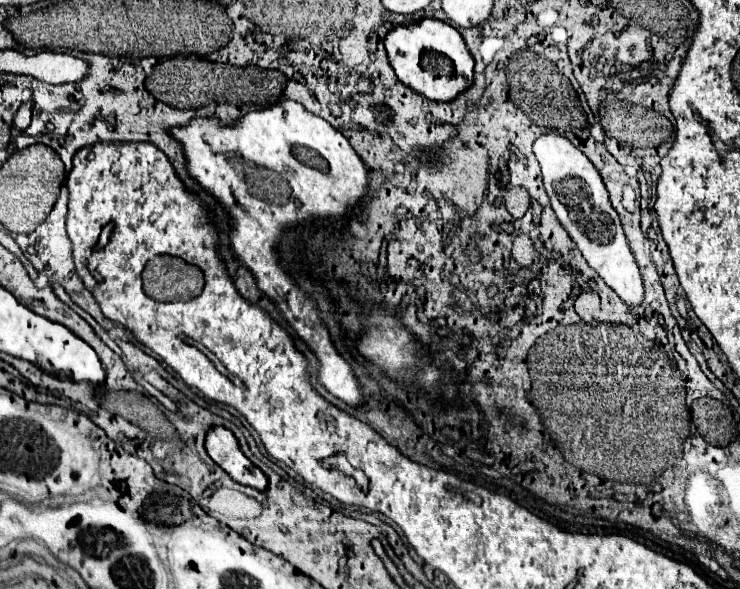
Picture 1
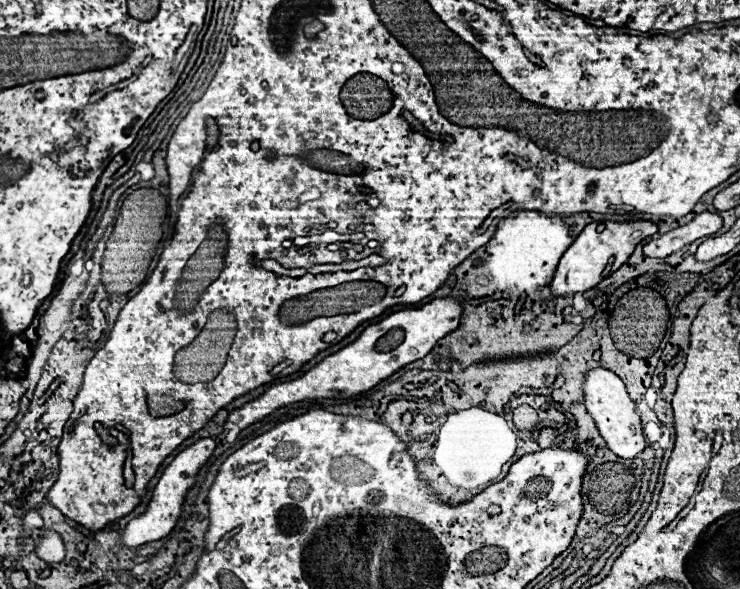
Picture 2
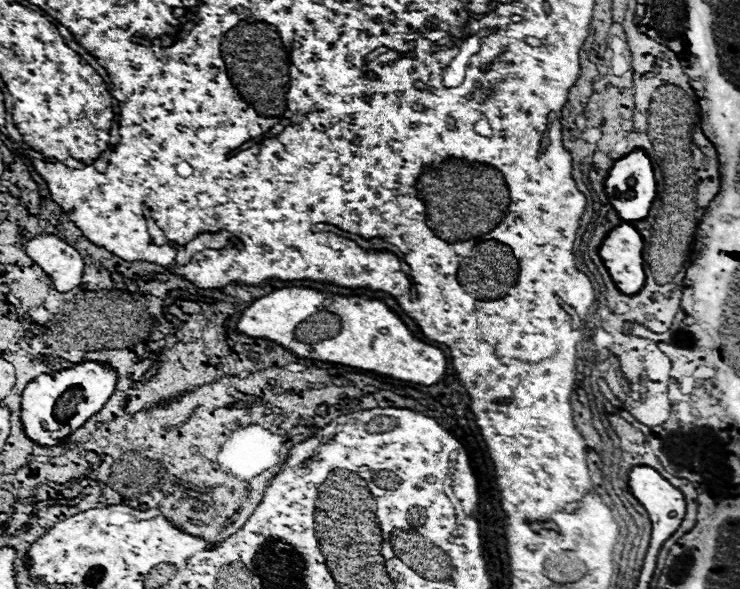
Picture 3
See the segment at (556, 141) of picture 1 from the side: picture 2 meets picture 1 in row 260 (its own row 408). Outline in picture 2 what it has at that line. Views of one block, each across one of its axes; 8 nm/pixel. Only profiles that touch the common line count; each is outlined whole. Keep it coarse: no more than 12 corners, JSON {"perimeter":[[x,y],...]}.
{"perimeter":[[610,370],[586,374],[584,404],[608,448],[636,458],[642,420]]}

